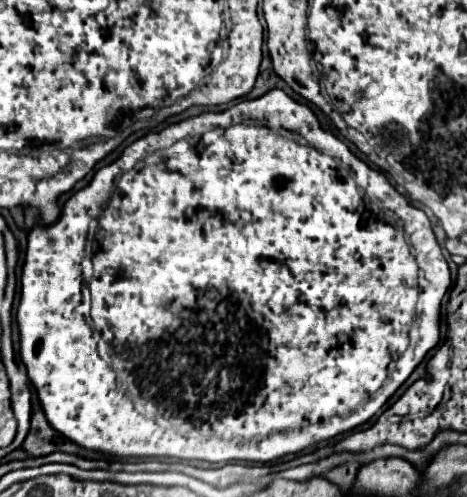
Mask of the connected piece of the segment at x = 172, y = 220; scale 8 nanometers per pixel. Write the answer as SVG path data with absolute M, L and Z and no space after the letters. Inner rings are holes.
M272 90L272 92L268 92L268 94L264 94L264 96L262 96L262 98L258 98L258 100L246 100L246 102L238 102L238 104L236 104L236 106L232 106L232 108L228 108L228 110L225 110L225 111L223 111L223 112L220 112L220 114L212 114L212 112L209 112L209 111L204 111L204 112L203 112L203 113L202 113L202 116L193 116L193 117L190 117L190 118L187 118L187 119L185 119L185 120L183 120L183 121L181 121L181 122L180 122L180 124L174 124L174 126L168 126L168 128L166 128L166 130L162 130L162 132L160 132L160 134L148 134L148 136L146 136L146 138L142 138L142 140L138 140L138 142L134 142L134 144L132 144L132 146L128 146L128 148L126 148L126 150L124 150L124 154L122 154L122 156L120 156L120 158L118 158L118 160L116 160L116 162L114 162L114 164L110 164L110 166L106 166L106 168L102 168L102 170L98 170L98 172L96 172L96 174L94 174L94 180L92 180L92 182L90 182L90 184L88 184L88 186L86 186L86 188L84 188L84 190L80 190L80 194L76 194L76 196L74 196L74 198L70 198L70 200L68 200L68 202L66 202L66 204L64 204L64 210L62 210L62 214L60 214L60 218L58 218L58 220L56 220L56 222L54 222L54 224L52 224L52 226L36 226L36 228L34 228L34 230L32 230L32 232L30 232L30 234L28 234L28 248L26 248L26 262L24 262L24 272L22 272L22 300L20 300L20 306L18 306L18 326L20 326L20 356L22 356L22 362L24 362L24 364L26 364L26 370L28 370L28 378L30 378L30 380L32 380L32 384L34 384L34 386L36 386L36 392L38 392L38 398L40 398L40 402L42 402L42 408L44 408L44 412L46 412L46 418L48 418L48 422L50 422L50 424L52 424L52 426L54 426L54 428L56 428L56 430L58 430L58 432L60 432L60 434L64 434L64 436L66 436L66 438L70 438L70 440L72 440L72 442L76 442L76 444L80 444L80 446L82 446L82 448L88 448L88 450L98 450L98 452L106 452L106 454L112 454L112 456L134 456L134 458L146 458L146 456L148 456L148 458L154 458L154 456L168 456L168 458L178 458L178 460L204 460L204 462L230 462L230 460L250 460L250 462L274 462L274 460L278 460L278 458L282 458L282 456L286 456L286 454L296 454L296 452L302 452L302 450L304 450L304 448L310 448L310 446L314 446L314 444L320 444L320 442L324 442L324 440L332 440L332 438L334 438L334 436L338 436L338 434L344 434L344 432L348 432L348 430L352 430L352 428L356 428L356 426L360 426L360 424L364 424L364 422L368 422L368 420L370 420L370 418L372 418L372 416L374 416L374 414L376 414L376 412L378 412L378 411L379 411L379 410L380 410L380 409L381 409L381 408L382 408L382 406L384 406L384 404L385 404L385 403L386 403L386 402L387 402L387 400L388 400L388 399L389 399L389 398L390 398L390 397L391 397L391 396L392 396L392 395L393 395L393 394L394 394L394 393L395 393L395 392L396 392L396 391L397 391L397 390L398 390L398 388L399 388L399 387L400 387L400 386L401 386L401 385L402 385L402 384L403 384L403 383L404 383L404 382L405 382L405 381L406 381L406 380L407 380L407 379L408 379L408 376L410 376L410 375L411 375L411 374L412 374L412 372L413 372L413 371L414 371L414 370L415 370L415 368L416 368L416 366L418 366L418 364L420 364L420 362L422 362L422 358L424 358L424 356L426 356L426 352L428 352L428 350L430 350L430 348L434 348L434 344L438 344L438 340L440 340L440 332L438 332L438 318L440 318L440 300L442 300L442 296L444 296L444 294L446 294L446 290L448 290L448 288L450 288L450 270L448 270L448 264L446 264L446 260L444 260L444 256L442 256L442 250L440 250L440 246L438 246L438 242L436 242L436 236L434 236L434 232L432 232L432 228L430 228L430 222L428 222L428 218L426 218L426 214L424 214L424 212L420 212L420 210L416 210L416 208L414 208L414 206L412 206L412 204L410 204L410 202L408 202L408 200L406 200L406 198L404 198L404 196L400 196L400 194L398 194L398 192L396 192L396 190L394 190L394 188L392 188L392 186L390 186L390 184L388 184L388 182L386 182L386 178L384 178L384 176L382 176L382 174L380 174L380 172L374 172L374 170L370 170L370 168L368 168L368 166L366 166L366 164L364 164L364 162L362 162L362 160L358 160L358 158L356 158L356 156L354 156L354 154L352 154L352 152L350 152L350 150L348 150L348 146L346 146L346 144L344 144L344 142L340 142L340 140L338 140L338 138L336 138L336 136L334 136L334 134L332 134L332 132L328 132L328 130L324 130L324 128L322 128L322 126L320 126L320 122L318 122L318 118L316 118L316 116L314 116L314 112L312 112L312 110L310 110L310 108L308 108L308 106L304 106L304 104L298 104L298 102L296 102L296 100L292 100L292 98L290 98L290 96L288 96L288 94L286 94L286 92L282 92L282 90ZM96 216L100 216L100 218L98 218L98 234L96 234L96 240L98 240L98 254L96 254L96 256L94 256L94 270L96 270L96 276L94 276L94 280L92 280L92 282L90 282L90 290L92 290L92 320L94 320L94 324L96 324L96 330L98 330L98 332L100 332L100 336L102 336L102 340L104 340L104 342L106 342L106 344L108 344L108 346L110 346L110 360L112 360L112 364L108 364L108 362L104 362L104 360L102 360L102 356L100 356L100 354L98 354L98 344L96 344L96 342L98 342L98 340L96 340L96 338L94 338L94 326L93 326L93 325L92 325L92 324L90 324L90 322L92 322L92 321L91 321L91 319L90 319L90 309L91 309L91 295L90 295L90 291L89 291L89 289L87 289L87 287L88 287L88 284L89 284L89 281L90 281L90 280L91 280L91 278L92 278L92 275L93 275L93 266L92 266L92 255L93 255L93 247L94 247L94 245L95 245L95 243L94 243L94 241L95 241L95 240L94 240L94 237L91 237L91 236L88 236L88 226L90 226L90 222L92 222L92 218L96 218ZM36 230L48 230L48 234L44 234L44 238L40 238L40 234L36 234Z

